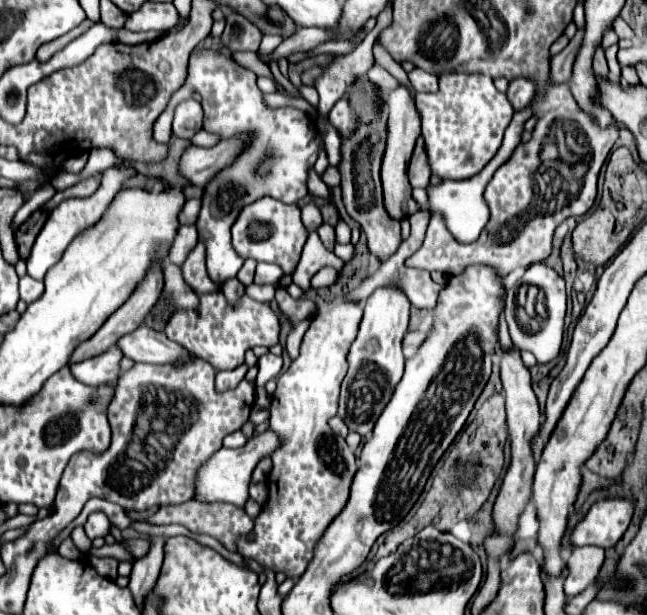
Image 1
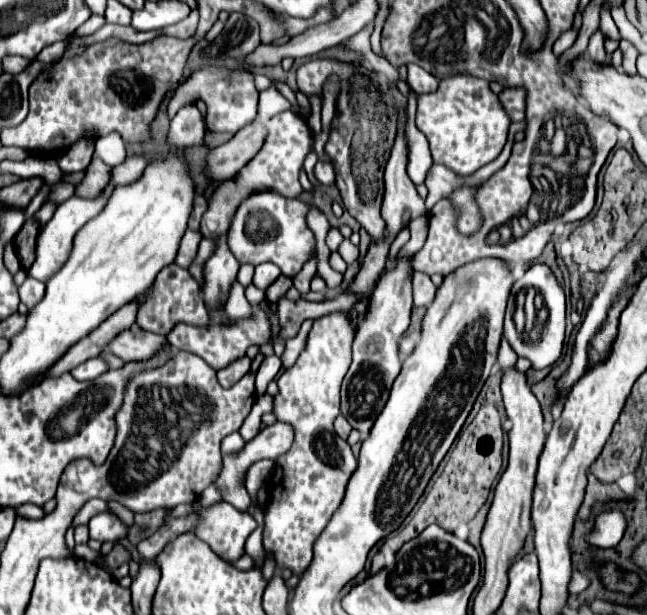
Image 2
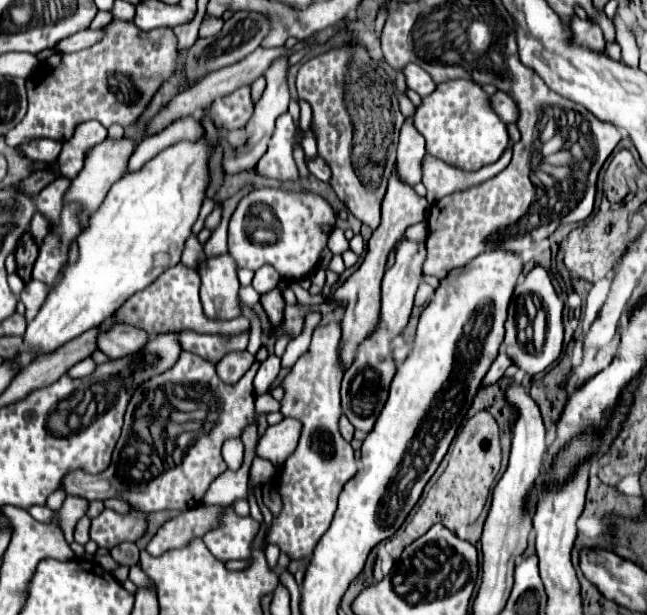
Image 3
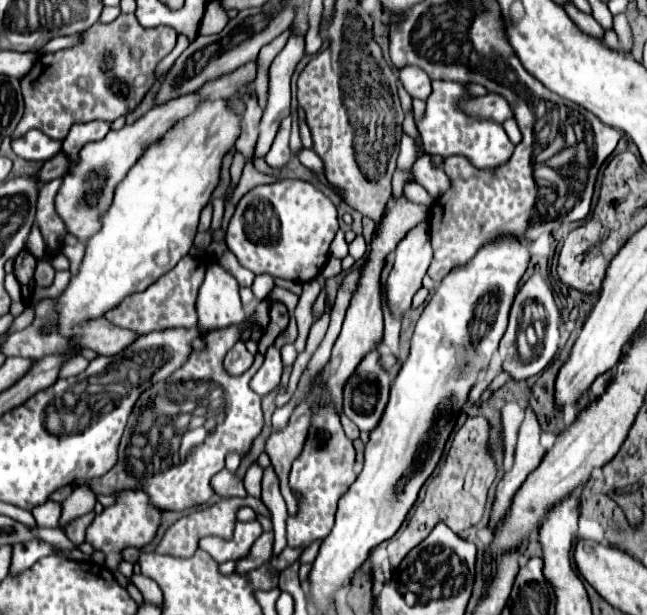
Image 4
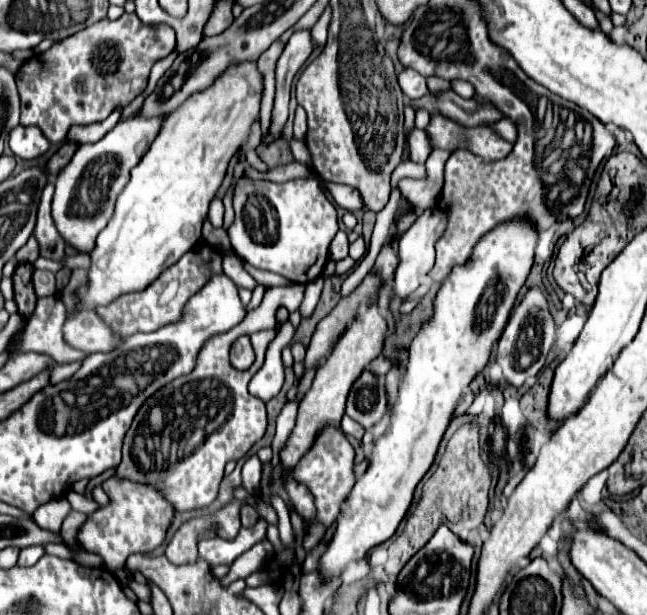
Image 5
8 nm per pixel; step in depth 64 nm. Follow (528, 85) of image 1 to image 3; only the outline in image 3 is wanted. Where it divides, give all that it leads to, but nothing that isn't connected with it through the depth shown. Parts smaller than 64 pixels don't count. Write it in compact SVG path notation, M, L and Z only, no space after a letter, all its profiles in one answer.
M496 92L492 96L492 108L496 108L496 112L500 112L500 118L506 122L506 124L516 124L518 122L518 106L514 102L514 98L506 92Z

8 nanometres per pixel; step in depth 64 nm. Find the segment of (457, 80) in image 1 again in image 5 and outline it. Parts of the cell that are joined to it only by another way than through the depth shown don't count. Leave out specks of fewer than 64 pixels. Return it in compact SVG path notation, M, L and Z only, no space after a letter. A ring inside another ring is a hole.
M428 78L428 88L430 88L430 92L434 94L434 96L440 96L442 92L448 92L448 90L452 90L452 84L448 82L448 80L442 80L442 78ZM438 112L430 116L426 134L430 138L432 148L442 148L450 152L468 150L474 156L482 158L484 162L504 160L512 152L512 144L506 142L494 128L490 126L466 128Z

